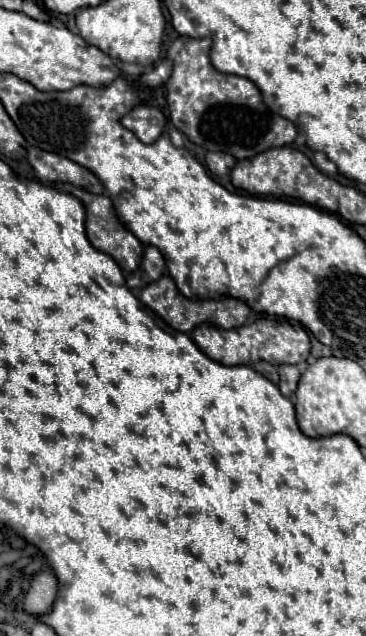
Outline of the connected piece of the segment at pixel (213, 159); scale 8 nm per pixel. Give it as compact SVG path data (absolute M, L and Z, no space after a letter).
M209 152L205 160L207 160L209 170L211 170L213 174L217 174L217 176L229 174L231 168L235 166L235 162L237 162L235 158L231 158L229 154L223 154L223 152Z

